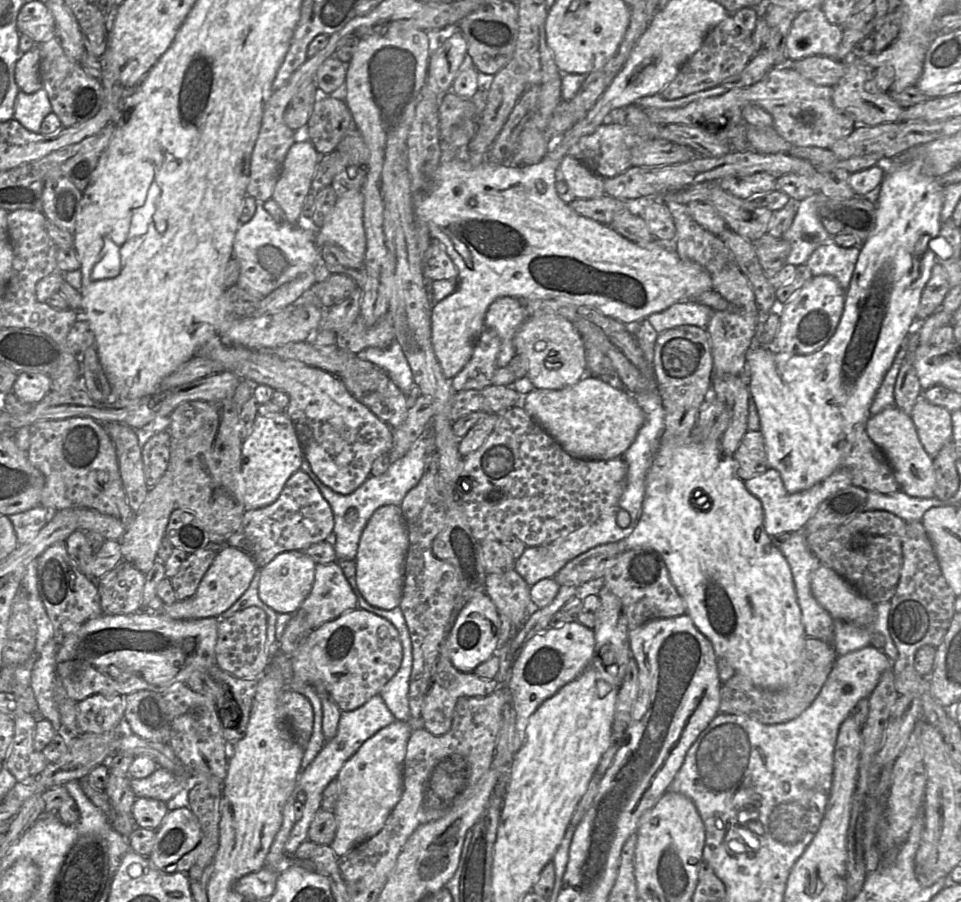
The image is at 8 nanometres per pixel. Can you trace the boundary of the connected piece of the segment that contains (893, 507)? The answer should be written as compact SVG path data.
M901 490L890 494L870 491L864 511L887 511L906 522L921 522L927 510L945 506L945 501L936 498L916 498Z

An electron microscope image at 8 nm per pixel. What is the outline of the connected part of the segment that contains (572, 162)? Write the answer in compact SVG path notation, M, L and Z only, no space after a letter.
M571 155L562 159L559 176L567 183L569 193L574 198L589 199L605 195L604 178Z

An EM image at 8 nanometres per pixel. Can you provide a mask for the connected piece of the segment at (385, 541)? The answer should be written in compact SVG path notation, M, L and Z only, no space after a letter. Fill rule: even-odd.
M384 505L368 520L355 558L356 586L371 606L390 610L399 607L403 593L405 560L409 539L400 506Z

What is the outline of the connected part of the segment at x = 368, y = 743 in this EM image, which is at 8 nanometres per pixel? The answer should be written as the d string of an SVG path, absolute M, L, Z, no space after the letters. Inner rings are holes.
M401 720L394 721L367 739L339 771L336 778L338 782L338 800L334 810L337 829L335 837L330 844L338 857L347 854L357 845L376 835L383 828L389 814L401 799L403 791L403 763L410 733L411 728L407 722Z

